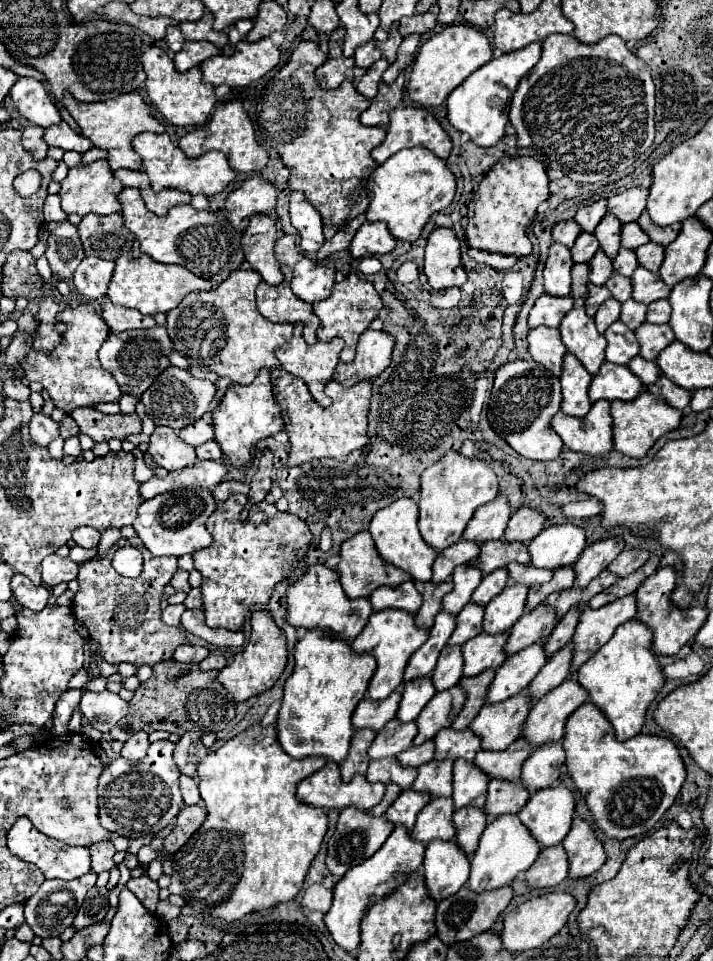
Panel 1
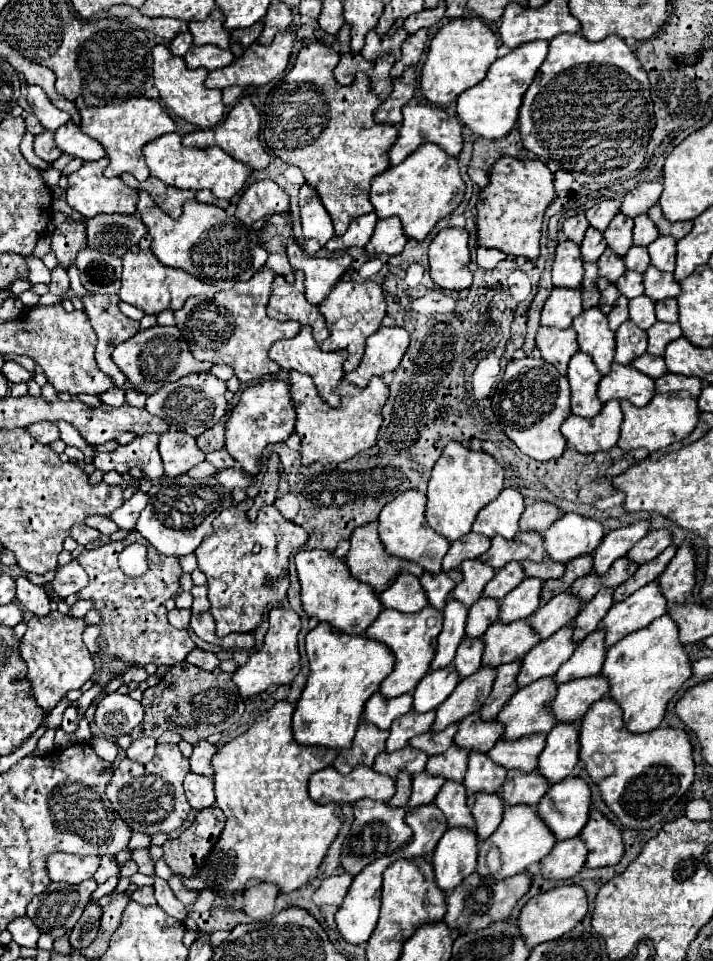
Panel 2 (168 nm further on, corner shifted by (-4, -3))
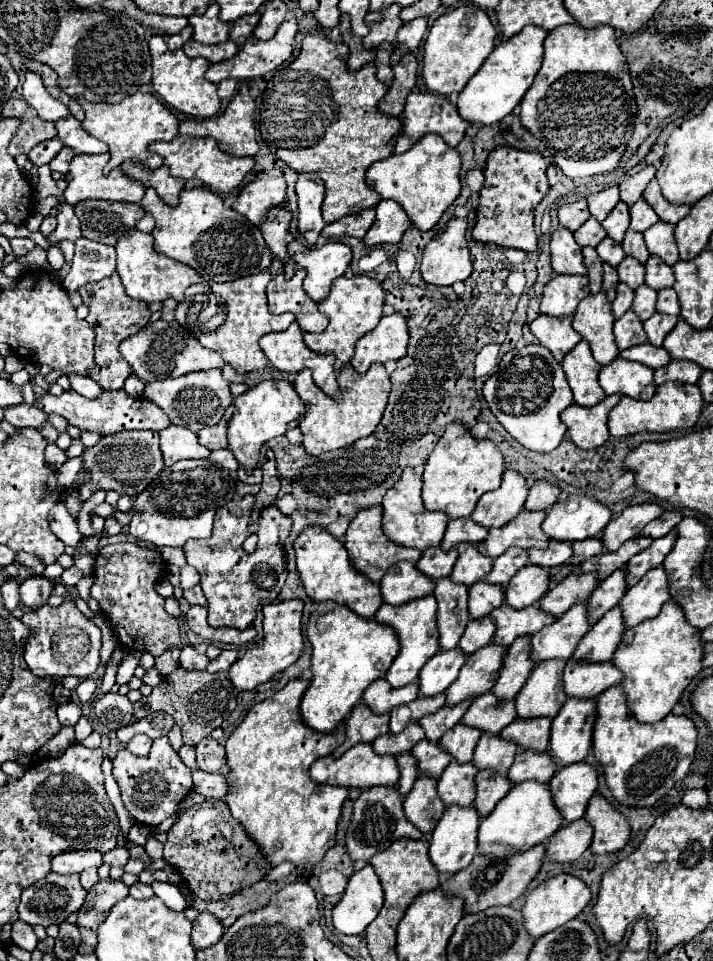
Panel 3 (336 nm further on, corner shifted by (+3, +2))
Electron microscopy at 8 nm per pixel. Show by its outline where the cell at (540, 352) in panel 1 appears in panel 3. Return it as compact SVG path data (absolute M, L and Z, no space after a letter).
M539 315L531 323L531 331L537 341L545 345L557 361L563 361L563 357L581 341L581 335L571 327L571 321L573 317Z

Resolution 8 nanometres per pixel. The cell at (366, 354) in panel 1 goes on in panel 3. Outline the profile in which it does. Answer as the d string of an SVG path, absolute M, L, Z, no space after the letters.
M401 313L385 315L373 331L369 331L365 337L361 337L361 341L357 341L351 365L359 373L365 373L365 369L369 369L369 365L373 363L401 359L407 353L407 341L409 333L405 317Z

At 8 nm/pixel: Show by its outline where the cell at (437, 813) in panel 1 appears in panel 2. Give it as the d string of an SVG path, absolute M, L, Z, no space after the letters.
M446 782L434 798L434 806L446 816L448 828L474 828L466 806L466 790L460 782Z

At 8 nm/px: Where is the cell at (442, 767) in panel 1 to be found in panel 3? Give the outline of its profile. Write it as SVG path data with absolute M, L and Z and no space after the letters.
M457 723L445 737L441 737L441 747L449 751L459 763L467 763L473 759L473 749L481 737L479 729L469 729L469 725Z

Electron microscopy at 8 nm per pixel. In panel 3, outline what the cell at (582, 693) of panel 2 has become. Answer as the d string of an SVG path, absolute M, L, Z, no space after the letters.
M569 659L565 667L565 693L567 697L597 697L605 689L621 683L623 673L613 665L613 661L605 663L589 663L589 661L575 661Z

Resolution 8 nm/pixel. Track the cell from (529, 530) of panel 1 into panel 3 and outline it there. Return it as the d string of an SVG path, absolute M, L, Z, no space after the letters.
M535 481L533 487L529 489L527 501L525 501L525 509L529 511L537 511L537 509L551 509L553 503L557 503L561 495L561 489L549 481Z

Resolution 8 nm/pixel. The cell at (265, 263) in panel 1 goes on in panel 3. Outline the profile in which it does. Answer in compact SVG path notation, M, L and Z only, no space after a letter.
M273 207L265 213L265 217L261 221L261 231L263 231L267 247L273 251L275 257L279 257L285 263L285 277L293 277L293 273L297 271L297 265L287 253L289 221L293 215L289 211L281 211L281 209L283 207Z

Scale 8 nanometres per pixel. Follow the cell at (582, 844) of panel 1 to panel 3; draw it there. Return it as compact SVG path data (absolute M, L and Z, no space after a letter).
M595 793L587 805L585 819L593 825L593 853L615 853L625 847L627 837L631 833L627 817L617 811L603 795Z

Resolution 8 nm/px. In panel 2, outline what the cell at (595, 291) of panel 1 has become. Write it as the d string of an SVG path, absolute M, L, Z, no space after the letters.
M598 278L598 290L600 290L600 304L598 308L608 314L612 310L612 304L618 300L620 292L616 290L616 286L612 282L608 282L606 278Z

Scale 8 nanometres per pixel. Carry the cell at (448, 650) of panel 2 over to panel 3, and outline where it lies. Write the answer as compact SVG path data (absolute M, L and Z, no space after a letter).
M449 577L437 581L435 585L435 599L439 603L437 609L437 627L441 637L441 649L453 649L457 647L457 641L461 639L465 625L469 621L467 613L467 585L457 585L449 581Z

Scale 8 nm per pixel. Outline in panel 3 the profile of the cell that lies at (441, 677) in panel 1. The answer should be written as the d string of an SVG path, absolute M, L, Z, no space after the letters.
M481 617L479 621L469 621L467 623L467 629L459 641L459 647L471 655L475 653L477 649L481 649L483 645L491 643L493 639L493 633L495 633L495 625L493 625L493 619L491 617Z

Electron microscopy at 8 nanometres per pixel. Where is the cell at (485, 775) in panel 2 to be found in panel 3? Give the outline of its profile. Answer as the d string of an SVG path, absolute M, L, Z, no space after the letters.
M483 733L475 747L473 765L477 769L507 773L509 765L513 763L513 757L517 755L517 749L519 745L513 745L513 741L505 741L501 735L489 737L489 733Z

